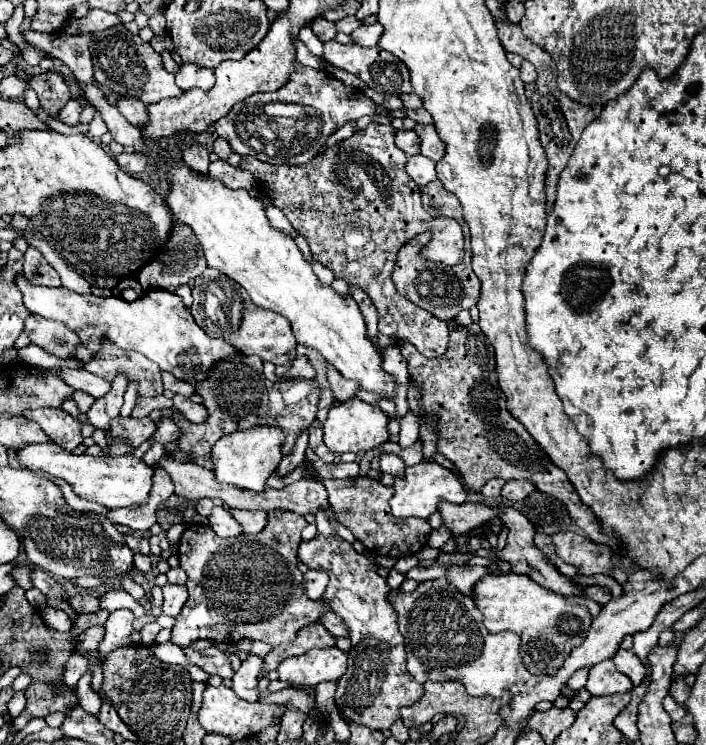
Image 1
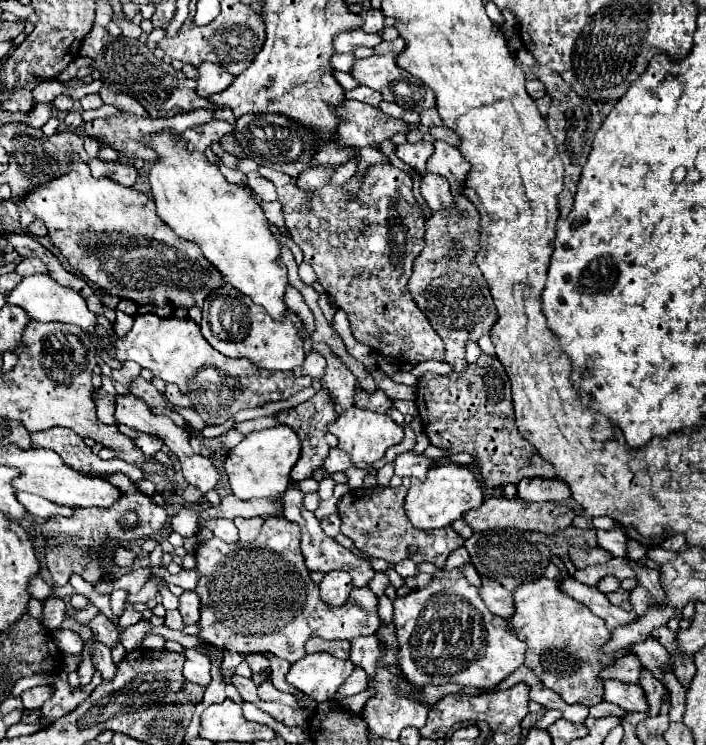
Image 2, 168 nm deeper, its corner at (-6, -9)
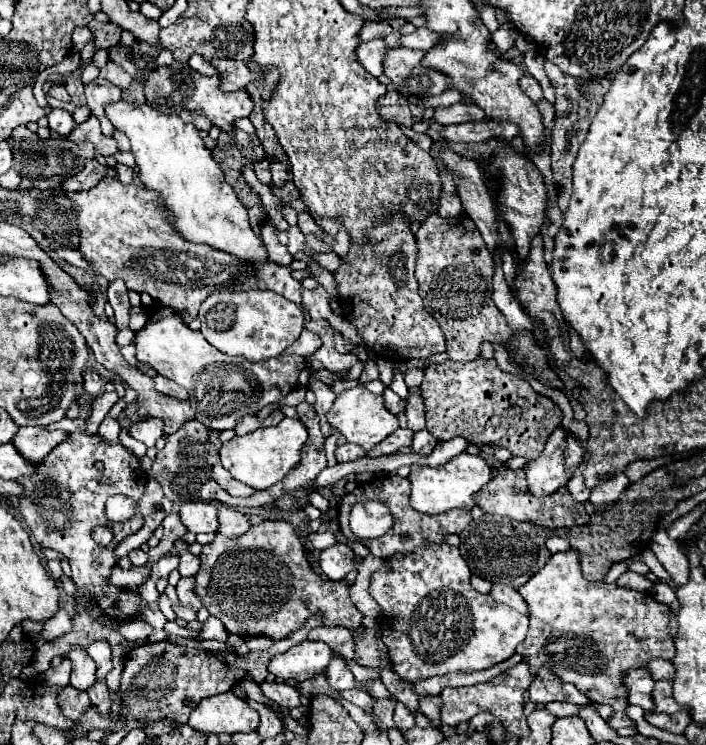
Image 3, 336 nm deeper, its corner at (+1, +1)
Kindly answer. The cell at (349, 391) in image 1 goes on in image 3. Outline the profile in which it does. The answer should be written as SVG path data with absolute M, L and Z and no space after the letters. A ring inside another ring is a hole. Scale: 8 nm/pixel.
M390 388L384 392L384 404L392 414L406 412L406 400L402 400L398 394L394 394Z

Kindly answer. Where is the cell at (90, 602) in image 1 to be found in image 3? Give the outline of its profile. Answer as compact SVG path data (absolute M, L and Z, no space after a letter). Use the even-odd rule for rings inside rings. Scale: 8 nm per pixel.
M94 642L88 650L90 658L96 662L96 678L104 680L106 674L112 670L112 650L106 646L106 642Z

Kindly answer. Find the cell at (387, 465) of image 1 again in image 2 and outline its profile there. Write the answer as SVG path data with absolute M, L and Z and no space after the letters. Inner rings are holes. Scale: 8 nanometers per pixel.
M405 452L395 458L393 466L395 466L395 474L401 478L407 476L407 478L425 480L425 472L433 466L433 462L427 456L417 456L413 452Z

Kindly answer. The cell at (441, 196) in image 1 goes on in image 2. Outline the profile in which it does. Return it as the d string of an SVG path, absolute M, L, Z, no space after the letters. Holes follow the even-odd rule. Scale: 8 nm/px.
M461 194L449 208L441 208L426 219L425 248L413 262L413 274L409 278L409 292L419 306L419 310L429 318L431 326L445 342L445 362L449 362L457 372L467 368L465 342L477 342L483 334L491 330L497 320L495 304L487 288L481 270L475 264L477 254L477 210ZM457 240L461 244L461 256L449 260L449 244Z

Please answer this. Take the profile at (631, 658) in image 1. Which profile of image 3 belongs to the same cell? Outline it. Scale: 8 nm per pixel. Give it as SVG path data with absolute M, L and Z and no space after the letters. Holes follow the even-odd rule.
M660 680L660 682L656 682L654 688L656 688L652 692L654 712L682 712L682 710L688 710L686 706L676 704L676 700L672 698L672 682Z

